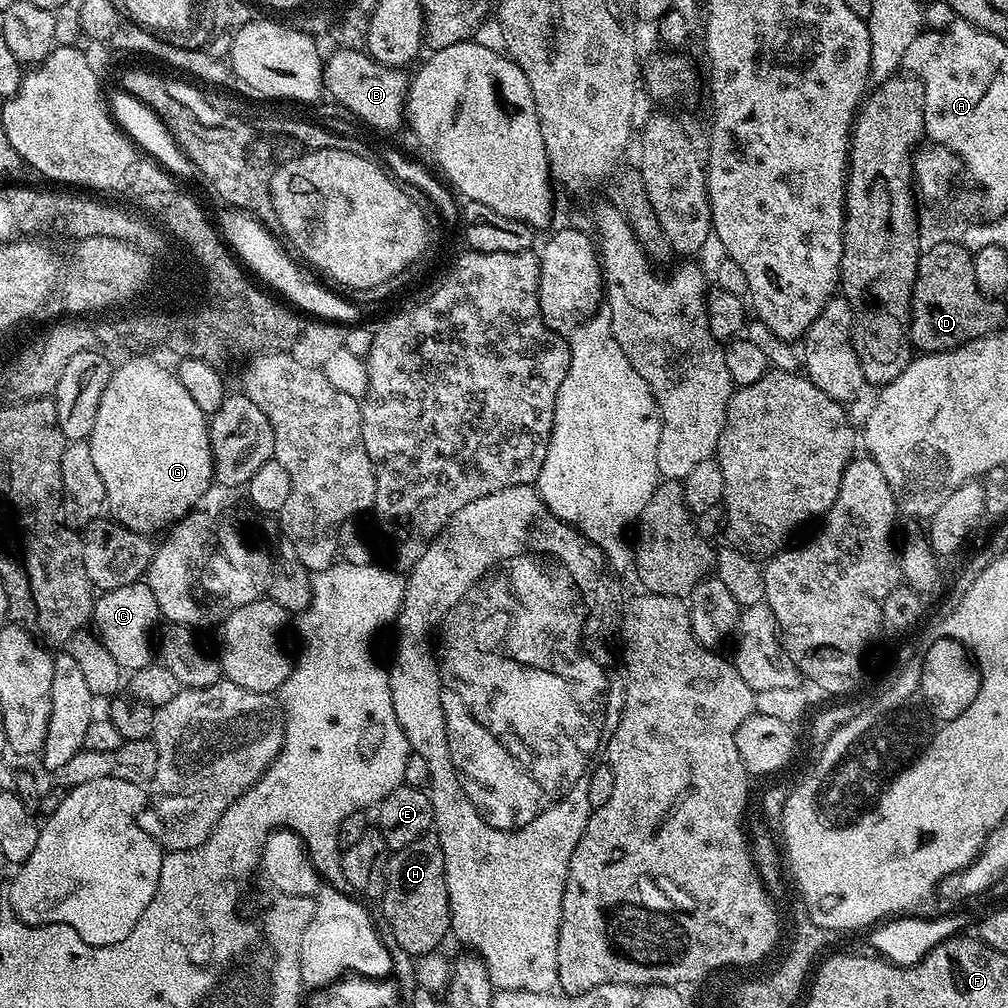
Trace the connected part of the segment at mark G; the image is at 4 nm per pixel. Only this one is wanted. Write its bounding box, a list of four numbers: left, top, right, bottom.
[87,356,214,534]

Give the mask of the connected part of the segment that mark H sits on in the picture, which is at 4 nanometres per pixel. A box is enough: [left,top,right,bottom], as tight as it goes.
[382,834,452,956]

